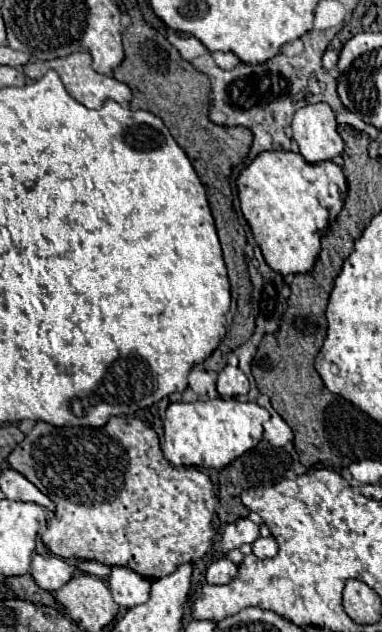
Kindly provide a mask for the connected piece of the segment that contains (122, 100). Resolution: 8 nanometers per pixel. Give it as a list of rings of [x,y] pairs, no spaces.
[[[75,52],[75,54],[69,54],[65,58],[57,58],[57,60],[47,60],[47,62],[33,62],[33,64],[25,64],[23,70],[25,70],[25,76],[29,76],[31,80],[37,80],[41,78],[49,68],[53,68],[65,90],[69,92],[69,96],[73,96],[77,102],[81,102],[83,106],[87,108],[101,108],[105,100],[115,100],[119,104],[127,104],[131,100],[131,90],[127,84],[111,78],[111,76],[103,76],[103,74],[97,74],[93,68],[91,68],[91,56],[89,52]]]

